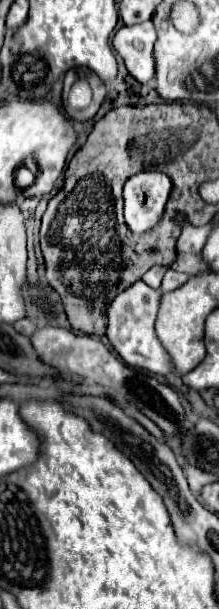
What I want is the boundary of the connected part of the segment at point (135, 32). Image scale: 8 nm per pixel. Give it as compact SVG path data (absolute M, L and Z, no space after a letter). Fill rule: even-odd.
M140 22L140 24L123 24L112 40L116 52L122 56L128 72L138 82L150 82L154 78L154 44L156 44L156 30L154 24Z

